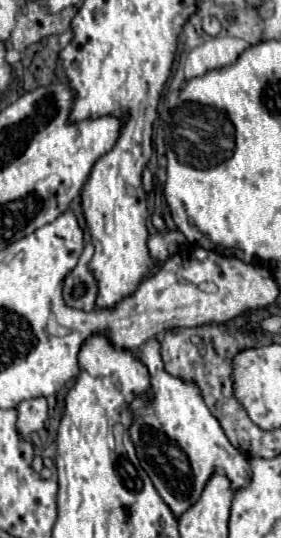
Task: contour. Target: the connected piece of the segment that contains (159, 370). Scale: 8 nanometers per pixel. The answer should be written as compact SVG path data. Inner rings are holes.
M155 338L137 348L135 358L147 366L151 374L151 386L145 394L135 396L135 400L129 404L129 412L133 416L129 436L135 444L141 468L153 480L153 486L167 502L171 512L179 518L189 506L193 506L199 500L205 482L215 470L225 470L233 490L247 486L251 480L249 462L237 448L231 446L223 434L219 420L203 402L197 382L185 382L165 372L161 344Z

